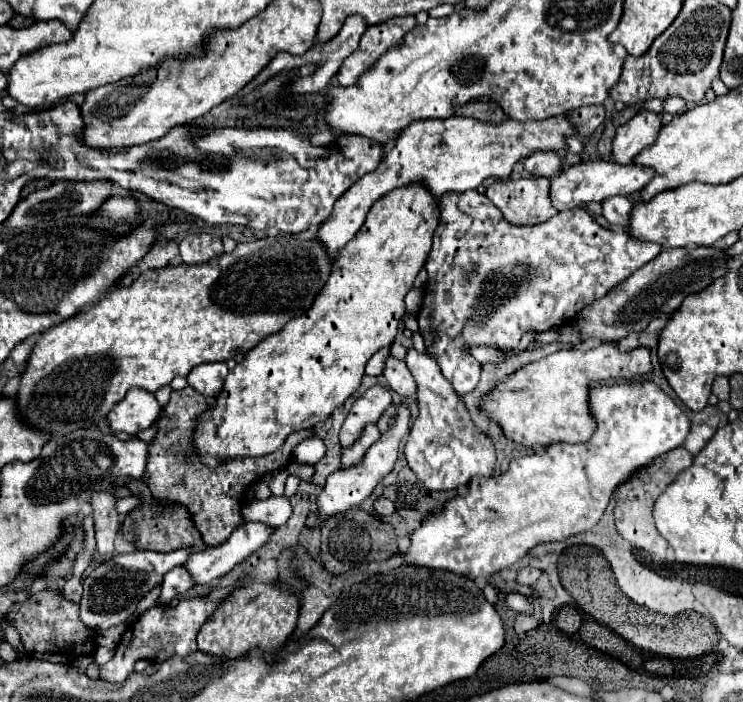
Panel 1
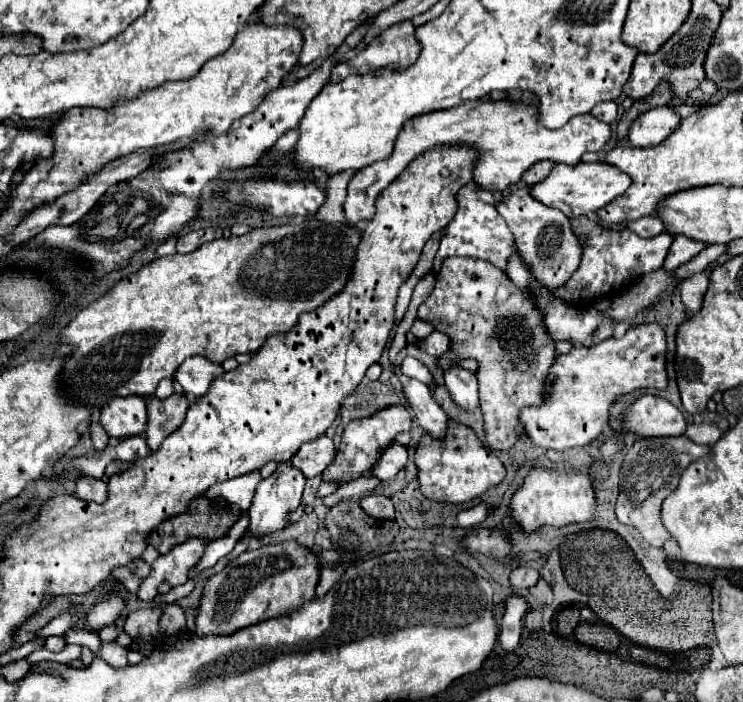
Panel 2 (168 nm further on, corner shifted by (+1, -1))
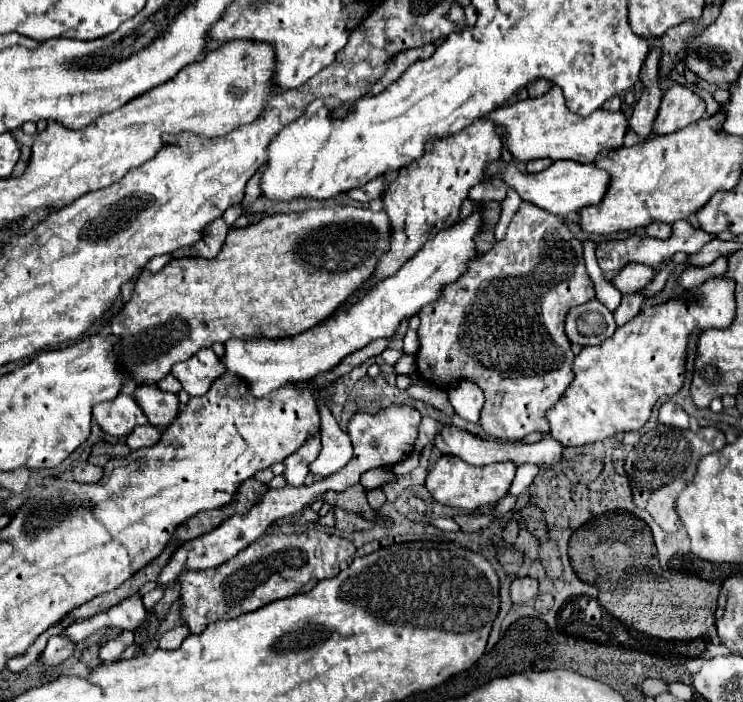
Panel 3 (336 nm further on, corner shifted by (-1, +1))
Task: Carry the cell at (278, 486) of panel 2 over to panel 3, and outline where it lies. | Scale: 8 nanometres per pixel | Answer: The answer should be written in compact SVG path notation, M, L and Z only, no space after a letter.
M312 438L308 440L308 444L304 444L302 448L298 448L294 454L290 454L288 458L284 458L284 478L288 486L302 486L304 478L308 474L308 464L318 456L320 452L320 438Z

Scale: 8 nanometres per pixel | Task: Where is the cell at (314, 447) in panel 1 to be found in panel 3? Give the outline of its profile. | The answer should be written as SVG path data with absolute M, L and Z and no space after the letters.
M322 400L318 404L322 412L322 448L318 458L310 464L310 472L320 478L326 478L328 474L334 474L348 464L348 460L352 458L352 444L348 434L342 432L336 424L328 406L324 406Z

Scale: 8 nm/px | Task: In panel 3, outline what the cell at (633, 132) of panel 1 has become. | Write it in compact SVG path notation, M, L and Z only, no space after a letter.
M674 84L664 92L662 104L658 108L658 116L654 118L652 132L648 138L666 136L678 132L692 122L700 120L706 114L706 106L702 98L688 86Z

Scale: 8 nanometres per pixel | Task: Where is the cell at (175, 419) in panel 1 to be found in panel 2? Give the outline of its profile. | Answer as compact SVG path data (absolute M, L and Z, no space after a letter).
M172 394L166 400L160 400L156 396L150 396L146 400L148 408L148 428L146 428L146 442L150 450L156 450L162 440L174 432L186 416L188 410L188 400L184 394Z

